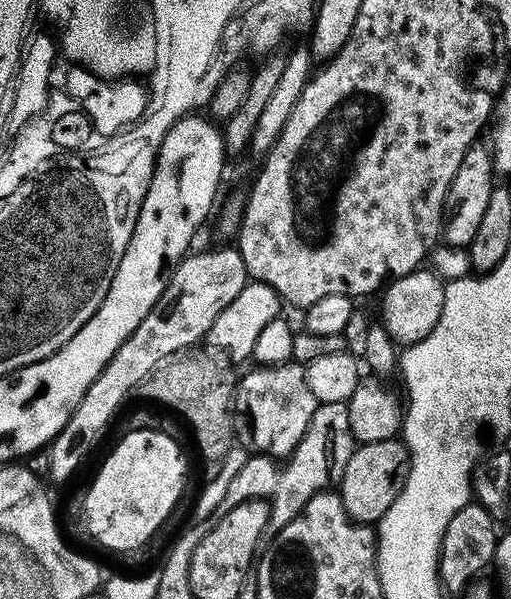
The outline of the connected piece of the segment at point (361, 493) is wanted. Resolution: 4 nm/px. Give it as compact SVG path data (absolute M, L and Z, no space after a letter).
M402 438L358 444L337 485L337 493L345 505L345 513L349 513L355 523L378 524L379 520L385 517L389 505L397 501L410 468L411 455L407 452L407 445Z

